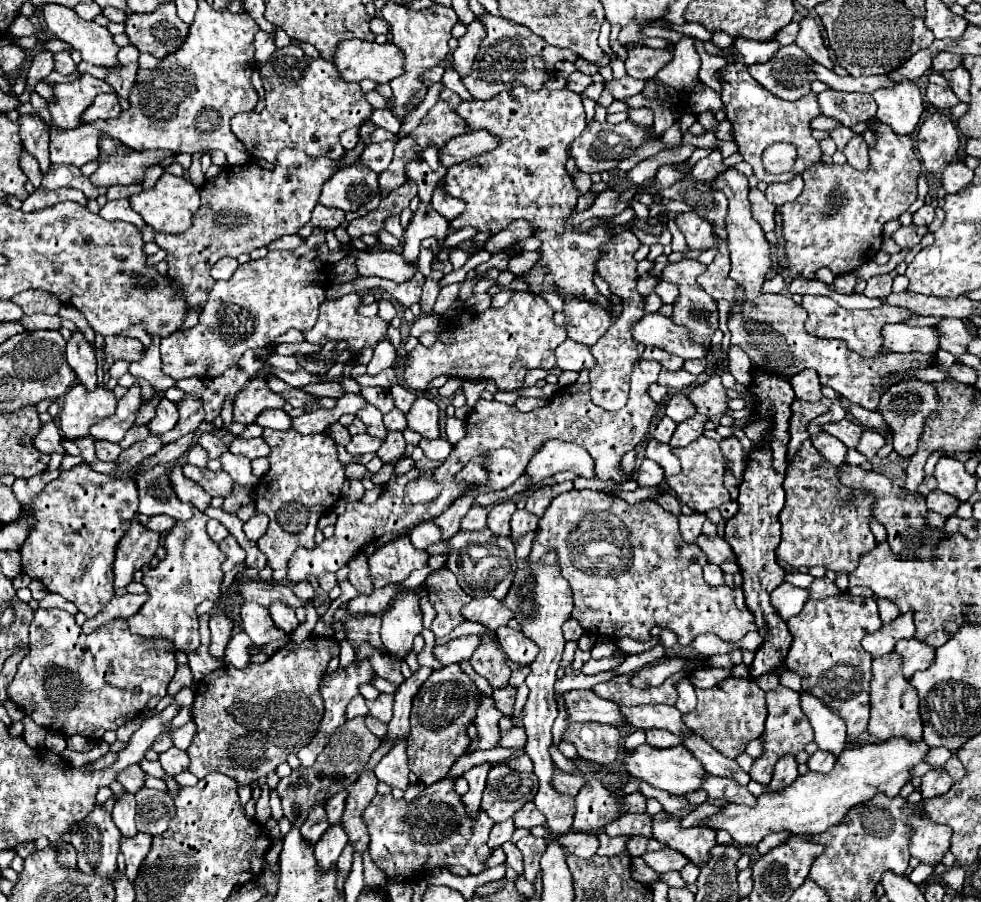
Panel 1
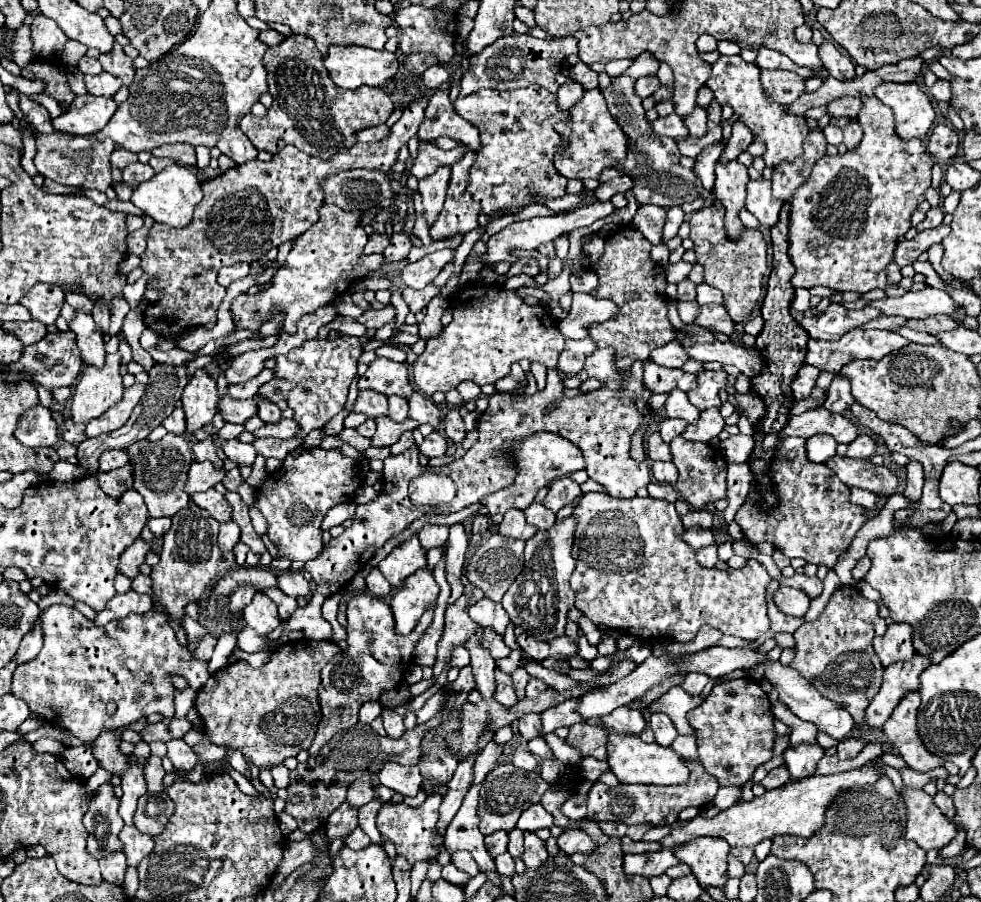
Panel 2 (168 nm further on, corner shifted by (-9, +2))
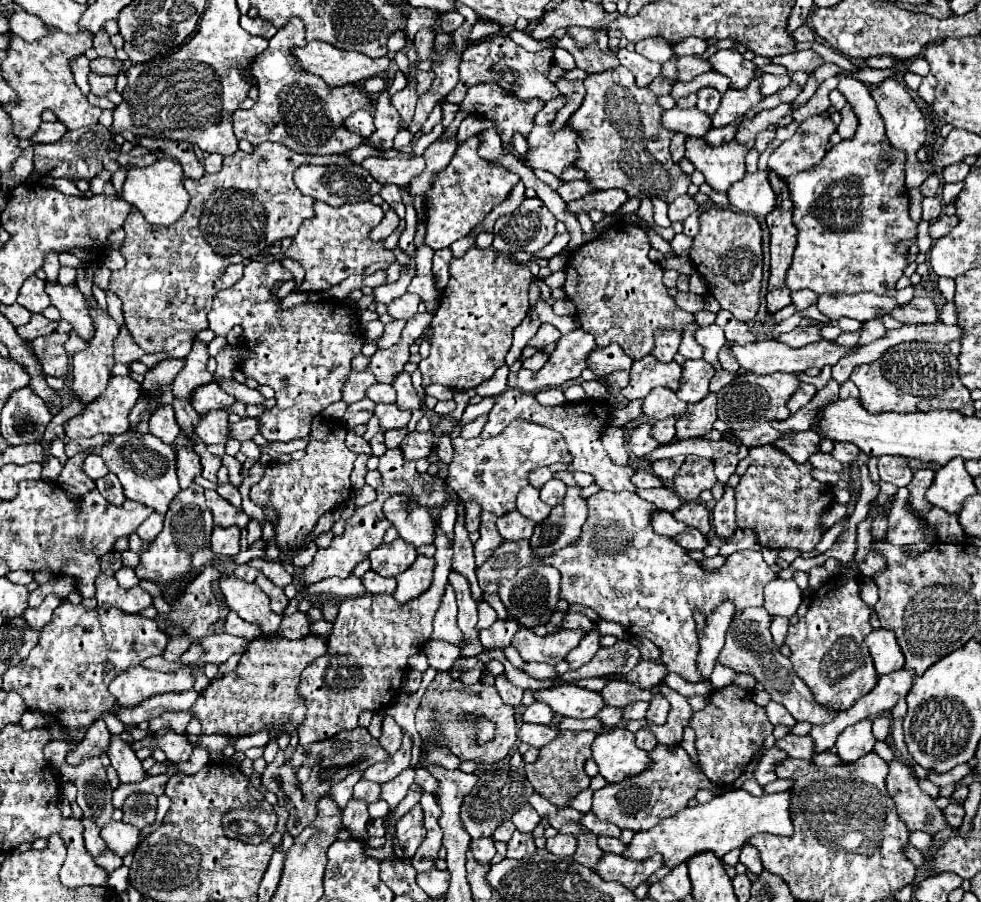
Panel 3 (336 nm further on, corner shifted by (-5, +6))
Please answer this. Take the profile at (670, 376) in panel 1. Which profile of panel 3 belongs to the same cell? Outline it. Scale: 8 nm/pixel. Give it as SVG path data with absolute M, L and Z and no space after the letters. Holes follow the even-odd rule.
M653 355L633 361L629 371L629 385L621 391L627 399L643 399L655 387L667 387L677 391L681 387L681 365L675 361L661 363Z

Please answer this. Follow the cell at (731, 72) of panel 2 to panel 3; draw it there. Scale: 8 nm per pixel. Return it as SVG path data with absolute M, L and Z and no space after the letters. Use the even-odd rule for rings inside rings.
M723 49L717 51L709 57L711 65L715 71L727 75L731 79L731 87L733 89L745 89L753 71L755 71L755 63L747 61L739 51L735 49Z

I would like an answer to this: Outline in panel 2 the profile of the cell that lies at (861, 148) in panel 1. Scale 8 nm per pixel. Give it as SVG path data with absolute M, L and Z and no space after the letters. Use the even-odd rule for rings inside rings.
M851 121L845 129L843 129L843 143L849 151L857 149L857 145L861 143L861 137L863 137L863 129L857 121Z

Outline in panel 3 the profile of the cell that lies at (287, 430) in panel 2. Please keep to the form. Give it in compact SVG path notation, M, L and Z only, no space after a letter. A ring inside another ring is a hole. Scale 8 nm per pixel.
M245 417L245 419L241 419L239 423L231 423L231 425L229 425L229 429L231 429L233 439L239 439L241 443L243 443L243 441L247 441L247 439L251 439L253 435L257 435L257 433L259 433L257 419L251 419L251 417Z

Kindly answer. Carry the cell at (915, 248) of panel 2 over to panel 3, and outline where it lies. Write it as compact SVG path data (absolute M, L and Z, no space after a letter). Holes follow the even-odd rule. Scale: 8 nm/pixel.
M941 215L941 217L939 217L937 221L933 221L931 227L929 227L929 235L931 235L931 239L937 241L939 237L947 235L947 233L957 225L957 221L959 221L957 215L953 215L953 217L949 217L949 215Z

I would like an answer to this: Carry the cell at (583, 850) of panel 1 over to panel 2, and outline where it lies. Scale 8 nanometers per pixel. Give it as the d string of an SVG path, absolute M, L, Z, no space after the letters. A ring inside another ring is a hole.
M567 829L561 833L561 837L557 841L559 841L561 851L565 851L569 855L571 853L591 853L593 847L597 847L593 843L593 839L581 829Z

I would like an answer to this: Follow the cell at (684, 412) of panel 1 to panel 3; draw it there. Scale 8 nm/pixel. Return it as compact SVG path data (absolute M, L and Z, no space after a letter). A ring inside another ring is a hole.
M653 389L653 393L643 399L641 411L653 419L667 419L681 417L687 411L687 405L671 389Z

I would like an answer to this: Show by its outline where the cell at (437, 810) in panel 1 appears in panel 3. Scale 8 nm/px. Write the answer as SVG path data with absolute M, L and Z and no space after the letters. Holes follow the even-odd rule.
M415 805L409 813L405 813L405 815L397 821L395 833L397 833L397 839L399 839L401 847L405 849L405 855L407 855L407 857L413 857L415 851L419 849L421 841L425 839L421 805Z

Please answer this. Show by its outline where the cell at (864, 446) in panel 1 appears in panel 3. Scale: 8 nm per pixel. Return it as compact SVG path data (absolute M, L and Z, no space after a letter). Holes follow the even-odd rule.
M835 443L831 455L841 463L851 463L859 455L859 449L853 443Z

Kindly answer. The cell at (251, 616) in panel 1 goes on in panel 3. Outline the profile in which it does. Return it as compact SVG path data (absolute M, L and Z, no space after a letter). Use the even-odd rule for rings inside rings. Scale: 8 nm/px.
M223 575L219 579L219 589L229 609L233 609L241 619L259 623L265 635L277 633L281 615L271 611L269 597L255 583L241 581L235 575Z

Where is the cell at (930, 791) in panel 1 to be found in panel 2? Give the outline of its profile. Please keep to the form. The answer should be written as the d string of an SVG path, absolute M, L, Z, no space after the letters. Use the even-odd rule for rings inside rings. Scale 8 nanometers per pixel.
M937 791L937 795L935 795L935 805L943 811L943 815L945 815L947 819L953 819L955 807L953 807L953 797L951 797L951 795L947 795L945 791Z

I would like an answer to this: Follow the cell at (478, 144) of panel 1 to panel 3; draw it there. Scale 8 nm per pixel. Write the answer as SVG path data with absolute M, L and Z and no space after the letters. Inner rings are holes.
M367 157L361 163L381 185L407 185L413 177L417 177L425 169L425 159L381 159L381 157Z

